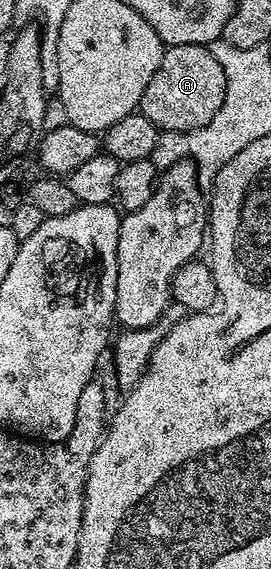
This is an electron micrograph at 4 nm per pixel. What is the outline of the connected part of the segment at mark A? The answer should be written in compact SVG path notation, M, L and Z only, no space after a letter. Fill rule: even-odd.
M179 44L166 49L151 84L141 97L139 113L147 116L158 131L170 134L186 134L203 128L215 120L215 112L223 108L225 99L225 77L219 60L215 60L209 46L199 44Z

